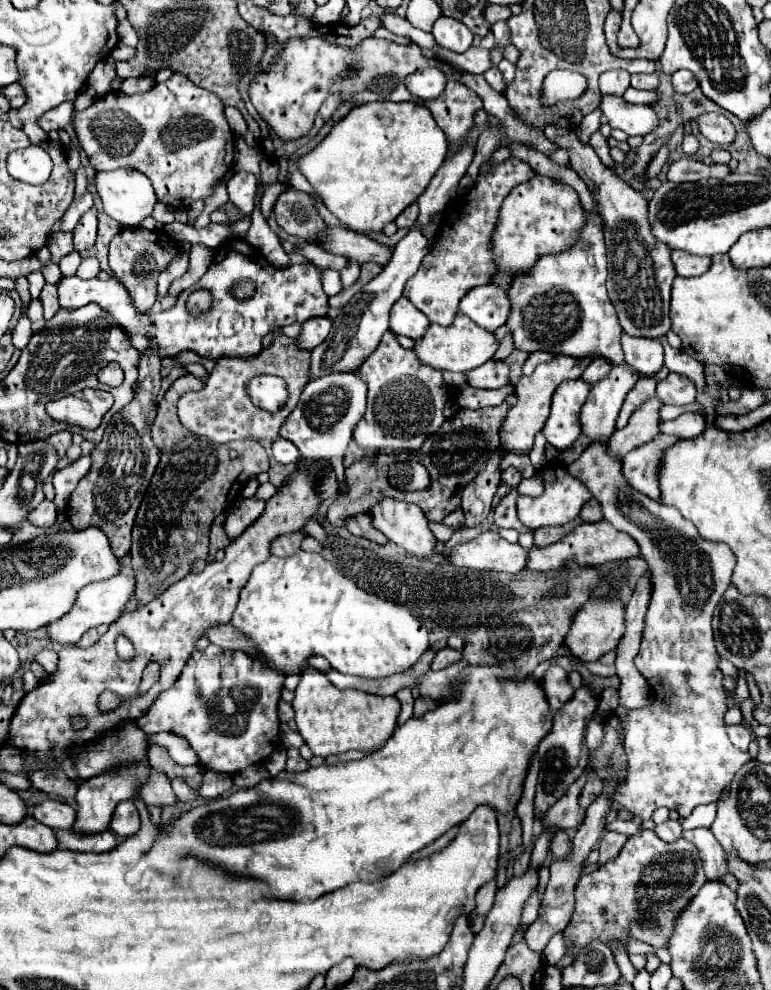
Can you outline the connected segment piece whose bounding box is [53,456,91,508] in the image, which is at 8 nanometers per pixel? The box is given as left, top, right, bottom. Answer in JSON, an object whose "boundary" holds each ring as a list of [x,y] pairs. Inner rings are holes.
{"boundary":[[[81,456],[79,460],[59,468],[53,476],[53,486],[55,486],[55,506],[57,508],[65,508],[67,506],[67,500],[69,500],[69,494],[77,488],[79,480],[85,478],[85,474],[89,472],[89,466],[91,466],[91,458],[89,456]]]}

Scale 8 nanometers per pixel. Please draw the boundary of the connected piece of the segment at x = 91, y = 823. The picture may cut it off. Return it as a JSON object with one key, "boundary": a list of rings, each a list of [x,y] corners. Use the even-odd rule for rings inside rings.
{"boundary":[[[143,760],[139,766],[133,766],[133,768],[121,766],[121,768],[115,768],[111,772],[105,772],[101,776],[95,776],[95,778],[83,782],[77,790],[77,796],[75,796],[77,798],[77,820],[75,820],[73,828],[79,834],[109,830],[109,822],[111,822],[115,806],[123,800],[133,798],[141,790],[141,786],[145,784],[145,780],[149,778],[149,772],[151,772],[151,766],[147,760]]]}

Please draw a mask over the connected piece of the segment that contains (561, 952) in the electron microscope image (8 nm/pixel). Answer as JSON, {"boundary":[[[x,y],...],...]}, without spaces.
{"boundary":[[[559,932],[559,934],[553,936],[551,942],[547,944],[543,958],[545,958],[545,964],[553,966],[553,964],[559,962],[563,956],[565,956],[565,940],[561,940],[561,932]]]}

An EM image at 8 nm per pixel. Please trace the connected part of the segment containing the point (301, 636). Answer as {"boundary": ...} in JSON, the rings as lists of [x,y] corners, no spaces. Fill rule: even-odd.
{"boundary":[[[303,550],[287,558],[271,556],[269,560],[253,568],[253,576],[241,590],[231,624],[239,632],[245,632],[265,654],[265,660],[261,660],[263,664],[269,664],[269,668],[279,670],[285,676],[299,676],[301,664],[305,664],[309,656],[319,654],[341,674],[361,678],[387,678],[413,668],[429,648],[427,628],[423,626],[423,622],[411,616],[407,608],[367,594],[365,590],[357,588],[347,576],[341,576],[341,572],[337,572],[319,554]]]}

